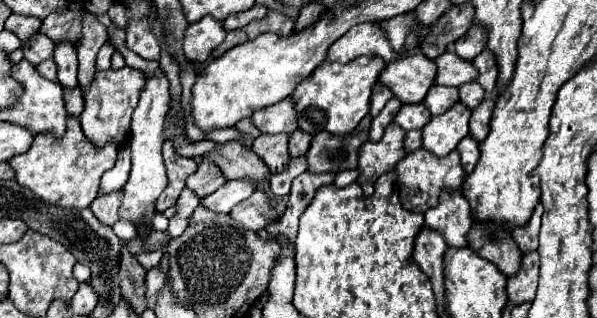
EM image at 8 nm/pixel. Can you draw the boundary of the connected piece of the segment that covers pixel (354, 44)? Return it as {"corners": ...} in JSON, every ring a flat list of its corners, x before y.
{"corners":[[360,23,338,41,334,41,328,49,328,61,338,63,348,63,360,55,378,55,386,63,400,57,400,53,392,49,388,35,380,23]]}

